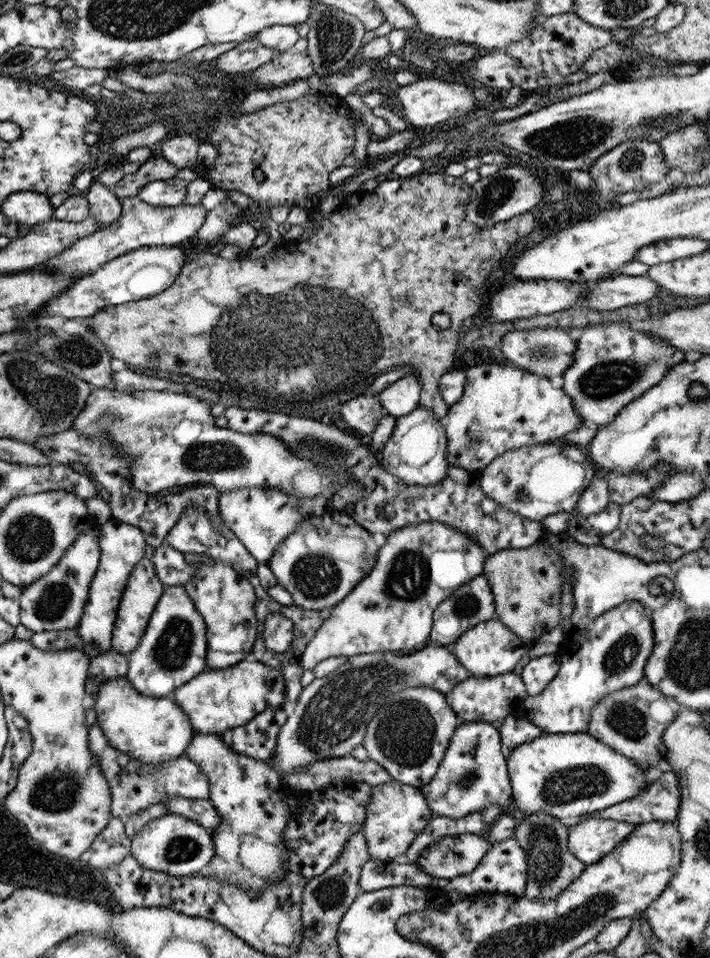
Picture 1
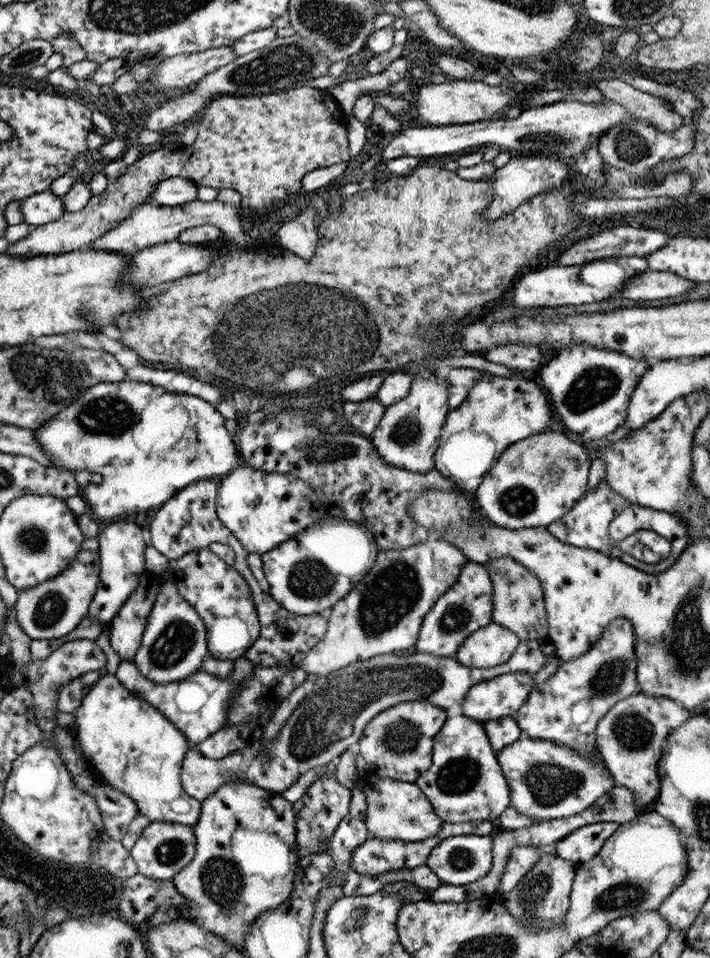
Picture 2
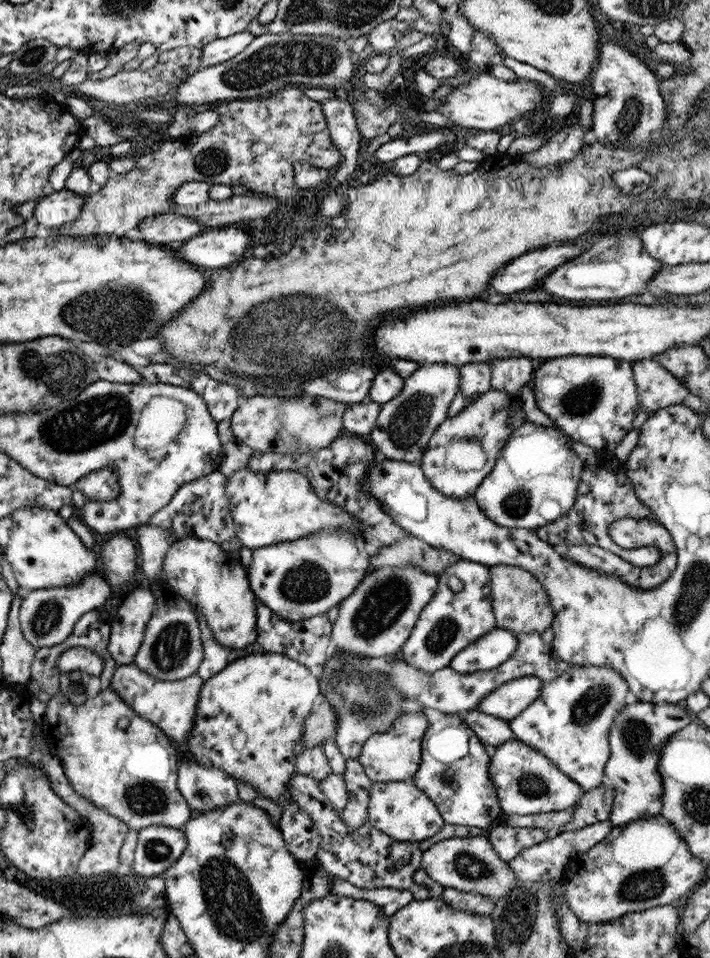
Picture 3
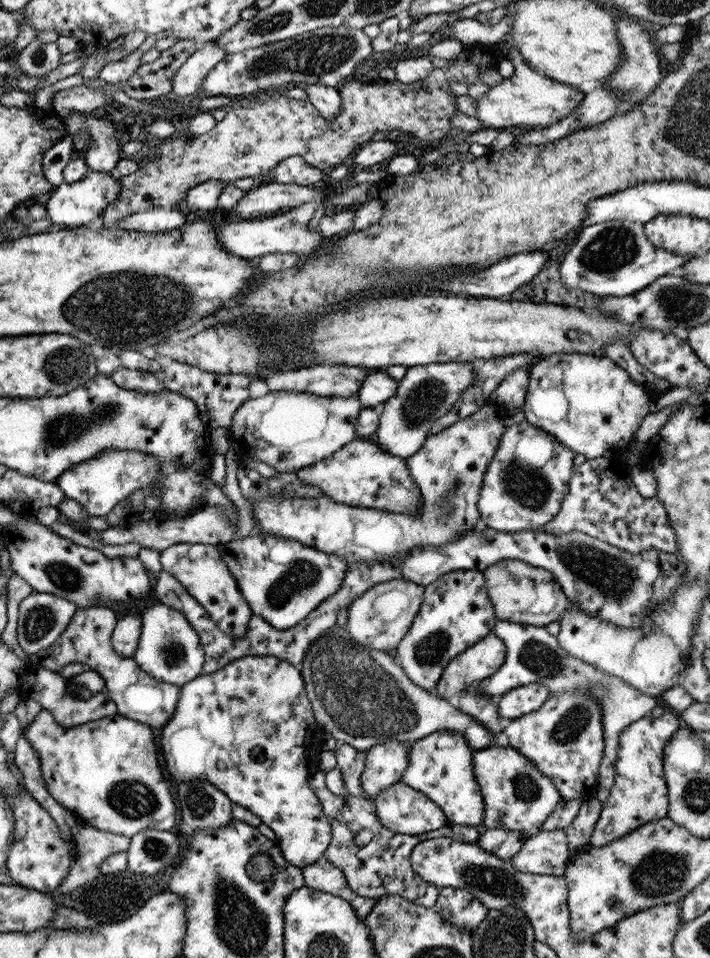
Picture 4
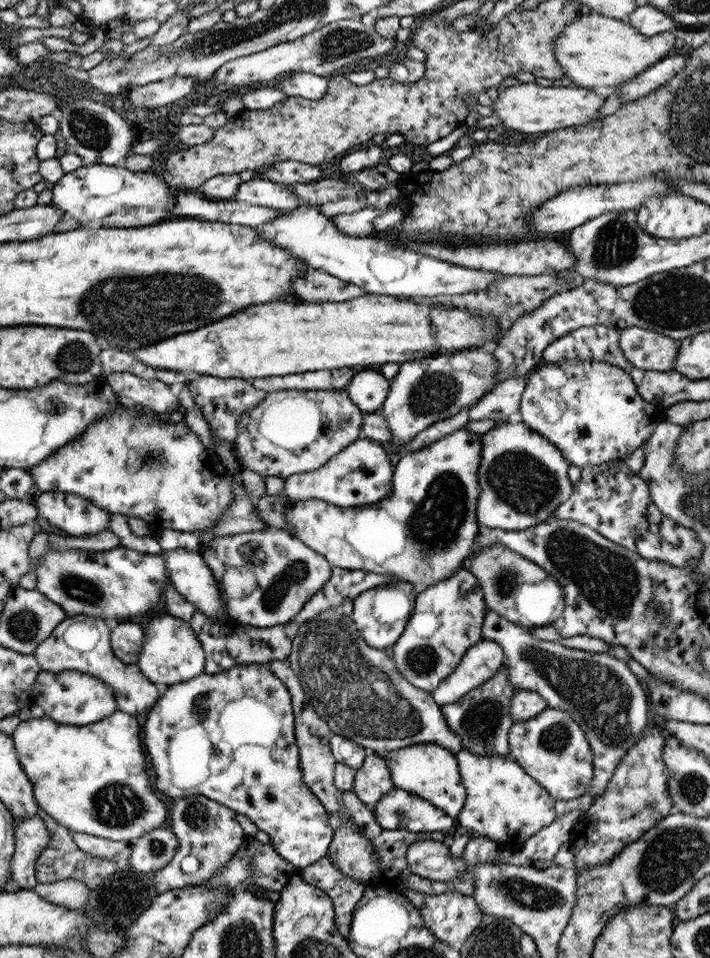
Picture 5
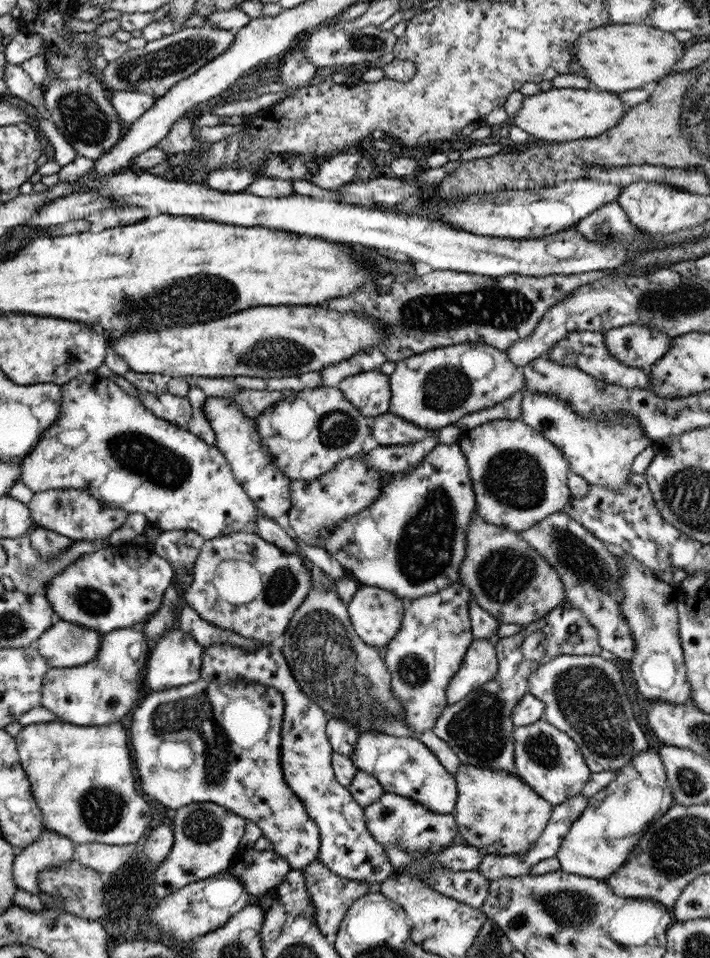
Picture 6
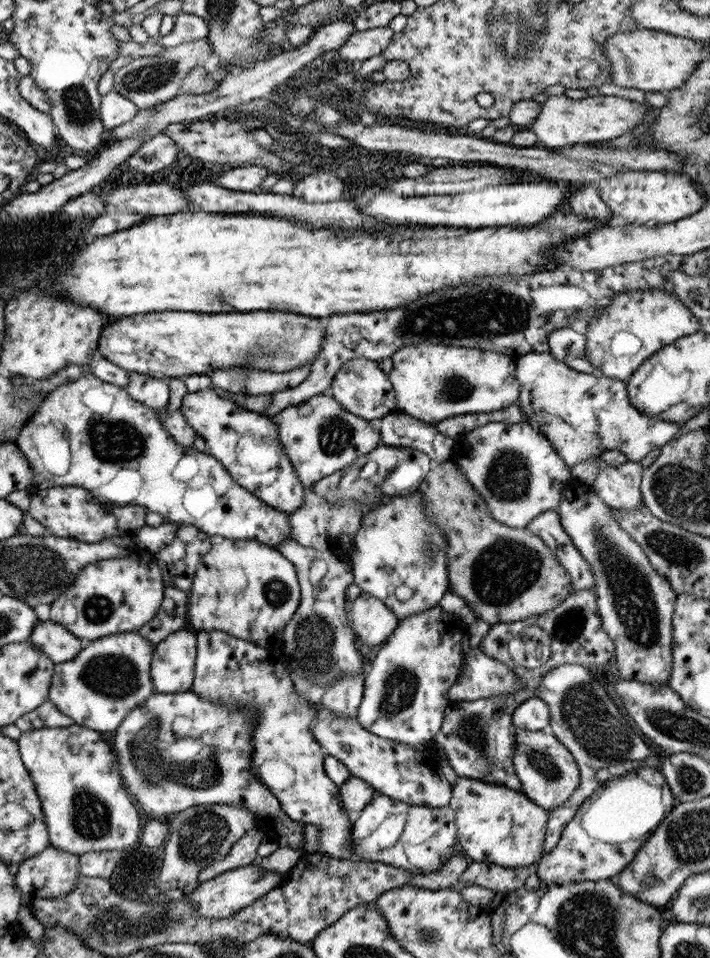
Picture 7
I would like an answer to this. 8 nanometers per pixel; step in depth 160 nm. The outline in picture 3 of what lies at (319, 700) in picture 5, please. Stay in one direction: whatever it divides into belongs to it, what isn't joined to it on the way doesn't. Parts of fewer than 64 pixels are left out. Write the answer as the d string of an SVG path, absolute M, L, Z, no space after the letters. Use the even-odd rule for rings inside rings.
M327 653L324 665L318 666L316 672L318 687L325 687L323 694L327 703L333 707L338 716L338 724L334 741L345 759L355 758L361 752L365 739L374 732L383 732L395 722L400 714L404 698L390 683L386 674L378 669L371 668L367 657L351 657L349 654L338 655ZM474 710L467 713L463 721L475 733L489 755L492 755L500 744L513 739L506 720Z

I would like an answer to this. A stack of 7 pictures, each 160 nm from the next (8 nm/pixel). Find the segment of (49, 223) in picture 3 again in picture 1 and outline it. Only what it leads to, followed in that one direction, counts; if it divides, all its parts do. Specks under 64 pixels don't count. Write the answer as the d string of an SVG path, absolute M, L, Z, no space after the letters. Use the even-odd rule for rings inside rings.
M16 192L5 198L1 212L14 225L21 223L27 226L38 225L54 218L54 208L47 195L36 192Z

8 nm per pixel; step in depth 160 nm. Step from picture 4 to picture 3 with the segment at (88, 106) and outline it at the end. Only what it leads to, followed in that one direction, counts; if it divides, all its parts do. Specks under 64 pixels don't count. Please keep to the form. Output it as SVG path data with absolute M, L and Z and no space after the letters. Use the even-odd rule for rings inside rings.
M179 47L166 50L158 54L158 59L152 68L147 70L118 71L115 75L91 81L82 80L81 84L74 86L77 97L86 99L90 104L117 106L134 104L136 101L151 99L154 96L162 96L170 90L176 90L184 80L195 72L200 63L201 51L193 47Z

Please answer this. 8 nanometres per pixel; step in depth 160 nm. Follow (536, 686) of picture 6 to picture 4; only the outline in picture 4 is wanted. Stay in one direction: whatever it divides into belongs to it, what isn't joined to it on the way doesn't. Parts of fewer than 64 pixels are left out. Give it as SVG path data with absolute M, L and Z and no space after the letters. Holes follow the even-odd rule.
M496 619L492 628L492 633L505 645L505 658L501 663L501 666L497 668L491 676L485 677L479 682L470 684L470 689L474 690L474 693L481 693L488 697L498 698L502 694L505 694L508 690L511 690L517 686L523 686L531 684L532 682L538 682L542 684L547 690L548 694L563 694L568 690L586 690L590 693L590 697L594 698L596 702L599 702L601 707L600 723L604 734L602 757L599 768L597 768L597 774L595 776L595 798L603 802L609 795L610 788L614 779L614 760L616 757L617 741L619 733L632 722L643 718L647 715L657 704L655 697L643 694L638 690L635 690L633 686L623 682L619 677L612 674L605 673L602 670L596 669L594 666L588 665L586 662L579 660L578 658L569 656L556 641L556 638L549 635L545 631L544 627L536 627L531 625L517 624L514 622L507 622Z

